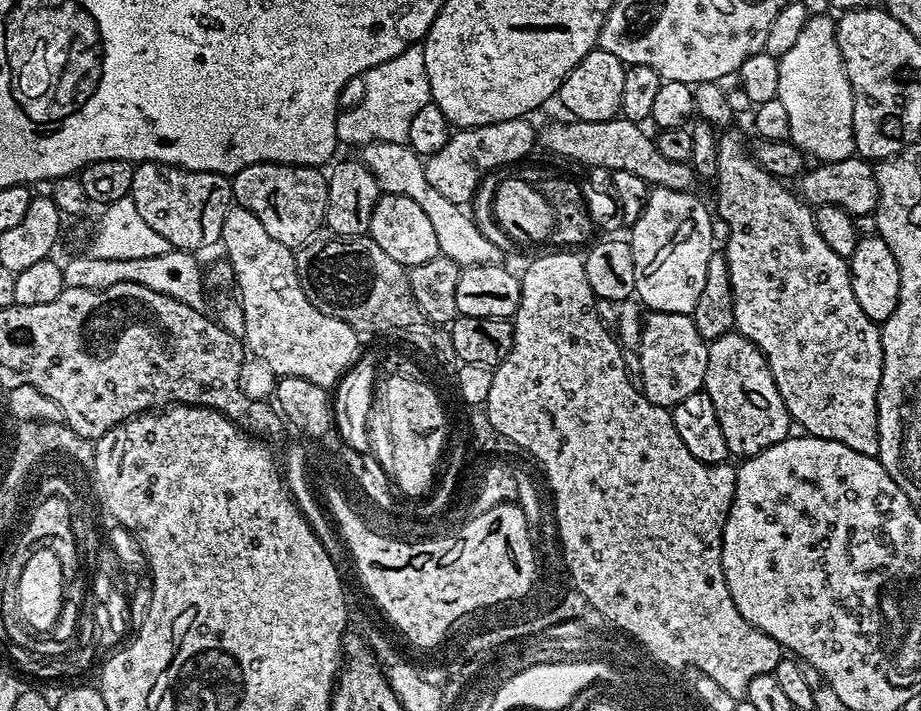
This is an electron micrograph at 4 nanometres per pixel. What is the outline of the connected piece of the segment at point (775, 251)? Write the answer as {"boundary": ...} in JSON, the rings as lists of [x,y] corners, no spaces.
{"boundary":[[[728,130],[723,133],[716,141],[716,166],[714,169],[716,175],[716,208],[714,204],[714,212],[717,217],[720,216],[728,223],[728,241],[724,244],[722,255],[728,262],[728,273],[730,274],[730,286],[732,287],[732,322],[735,331],[741,332],[743,336],[750,342],[754,342],[758,346],[758,350],[762,350],[762,354],[766,358],[766,362],[770,366],[770,374],[774,374],[774,382],[778,386],[778,394],[782,394],[782,402],[786,406],[789,417],[793,421],[796,420],[801,424],[803,431],[809,436],[817,436],[818,438],[826,438],[834,442],[842,442],[842,446],[850,446],[850,450],[858,450],[858,454],[866,454],[867,456],[879,457],[878,450],[878,386],[882,382],[882,338],[880,337],[880,324],[875,320],[866,318],[866,310],[862,310],[862,306],[858,306],[858,298],[854,298],[854,286],[852,285],[852,274],[850,271],[850,264],[845,257],[840,253],[835,252],[826,244],[822,234],[818,232],[818,227],[815,226],[815,218],[813,216],[813,209],[795,191],[792,192],[785,186],[777,177],[771,176],[766,170],[762,170],[762,166],[758,166],[752,161],[751,155],[746,151],[746,144],[744,148],[744,140],[736,133],[736,130]]]}

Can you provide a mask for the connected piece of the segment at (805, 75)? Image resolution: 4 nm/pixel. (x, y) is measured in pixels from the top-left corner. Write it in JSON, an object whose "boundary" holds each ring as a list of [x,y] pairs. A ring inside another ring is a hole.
{"boundary":[[[812,14],[809,15],[806,26],[802,26],[802,34],[794,41],[794,46],[790,50],[786,50],[786,54],[782,54],[778,58],[778,94],[776,99],[782,102],[782,106],[786,109],[786,119],[790,122],[790,134],[788,140],[795,144],[805,157],[811,158],[813,161],[829,164],[830,162],[838,162],[850,158],[856,150],[854,142],[854,98],[852,97],[852,87],[850,86],[850,78],[844,69],[842,62],[842,54],[838,50],[838,42],[836,41],[836,20],[828,17],[828,14]]]}

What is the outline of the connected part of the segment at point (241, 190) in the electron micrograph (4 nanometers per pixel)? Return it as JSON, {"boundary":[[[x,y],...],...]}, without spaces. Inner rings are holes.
{"boundary":[[[255,164],[239,169],[231,177],[232,198],[251,210],[254,218],[277,242],[293,250],[309,243],[324,224],[328,201],[328,176],[319,167],[298,164]]]}

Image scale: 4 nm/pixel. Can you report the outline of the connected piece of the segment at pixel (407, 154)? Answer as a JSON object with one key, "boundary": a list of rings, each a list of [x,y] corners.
{"boundary":[[[376,140],[372,144],[365,144],[359,149],[359,163],[368,169],[368,173],[378,182],[381,193],[390,196],[405,196],[418,206],[422,206],[423,213],[430,220],[430,226],[438,240],[440,256],[452,259],[453,262],[465,268],[487,268],[499,265],[500,248],[491,240],[484,236],[484,232],[464,213],[463,207],[454,205],[450,198],[442,198],[438,190],[434,190],[424,174],[424,160],[412,148],[403,144],[391,144]]]}

